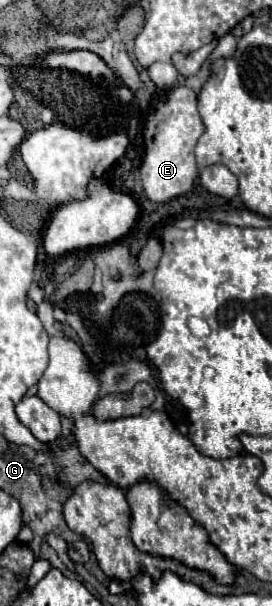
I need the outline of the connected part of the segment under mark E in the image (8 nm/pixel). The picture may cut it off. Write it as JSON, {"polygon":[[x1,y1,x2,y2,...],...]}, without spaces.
{"polygon":[[187,85,173,87,165,97,157,101,153,113,147,117,145,125,145,159,141,165,141,183,145,195,151,203,165,203,173,197,187,193,197,179,197,163,193,157,193,147,197,137,201,137,201,117,197,111,197,95]]}

